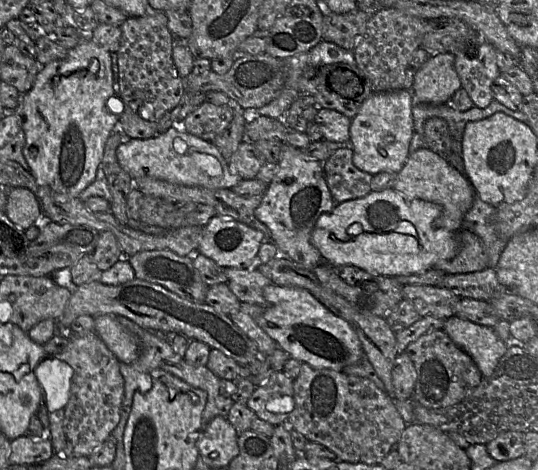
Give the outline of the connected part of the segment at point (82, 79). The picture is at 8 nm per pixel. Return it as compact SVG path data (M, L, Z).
M90 37L71 48L61 60L41 66L31 89L19 104L22 130L25 135L24 156L36 180L52 192L79 197L96 178L104 148L110 135L119 131L119 119L126 103L119 93L117 56Z

